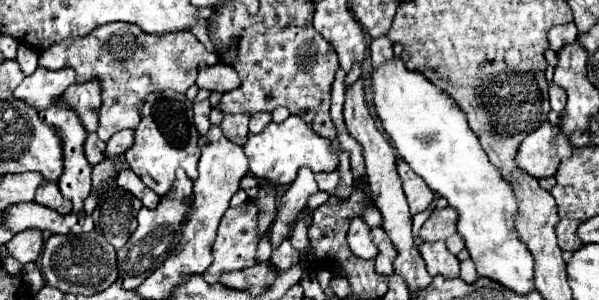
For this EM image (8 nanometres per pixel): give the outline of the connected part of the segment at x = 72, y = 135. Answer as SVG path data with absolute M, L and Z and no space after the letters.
M58 104L50 106L48 110L42 110L40 112L40 120L50 124L50 126L56 126L60 128L60 134L64 138L64 172L62 172L62 178L58 180L58 186L60 186L60 192L62 196L66 196L70 202L72 202L72 214L76 216L84 216L84 200L86 196L90 194L90 174L92 174L92 166L86 162L86 156L84 156L84 140L86 140L86 130L80 128L80 120L78 116L74 114L74 110L70 108L62 108Z

